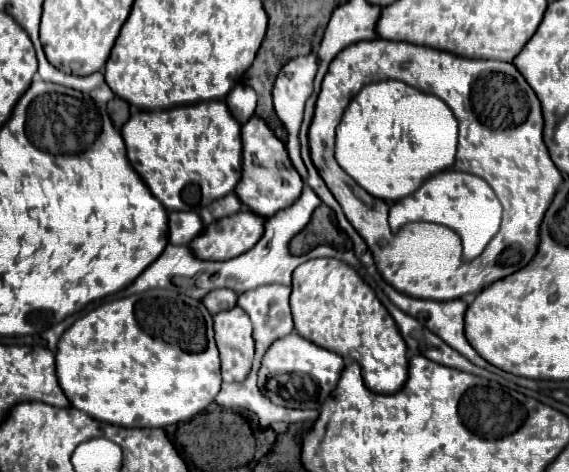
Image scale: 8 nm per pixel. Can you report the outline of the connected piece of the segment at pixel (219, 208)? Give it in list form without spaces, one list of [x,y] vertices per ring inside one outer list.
[[[231,192],[231,194],[227,194],[225,198],[221,198],[221,200],[209,204],[209,206],[205,206],[199,214],[201,214],[201,218],[203,218],[203,224],[211,224],[213,220],[219,220],[219,218],[223,218],[223,216],[235,214],[235,212],[239,212],[241,208],[243,208],[241,200],[237,198],[235,192]]]

